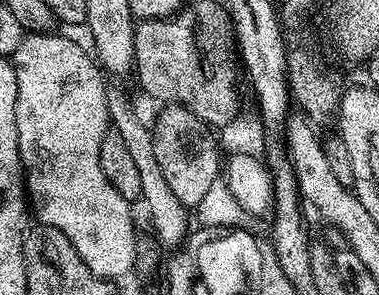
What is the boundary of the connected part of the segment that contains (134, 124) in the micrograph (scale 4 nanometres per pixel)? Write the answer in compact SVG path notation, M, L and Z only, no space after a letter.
M108 87L107 90L107 109L111 115L110 127L125 141L125 146L129 149L129 154L133 158L133 163L137 166L137 171L141 174L141 197L142 203L147 203L147 212L151 215L151 224L155 227L155 232L159 235L160 245L168 244L171 250L178 249L180 245L188 239L187 233L187 214L189 208L178 201L173 191L161 174L157 159L154 158L152 129L148 121L145 122L139 117L137 109L131 105L131 100L127 97L127 92L123 88Z

